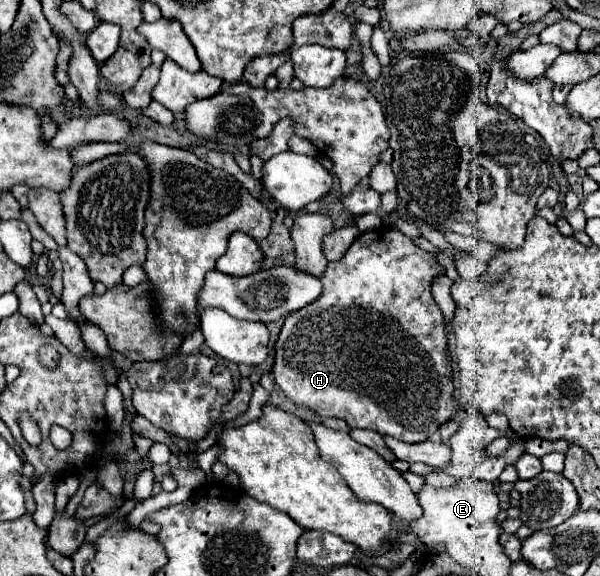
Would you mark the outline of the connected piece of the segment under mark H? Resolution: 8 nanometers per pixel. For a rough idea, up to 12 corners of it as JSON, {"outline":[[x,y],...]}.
{"outline":[[362,233],[286,317],[274,381],[406,443],[458,411],[444,269]]}

